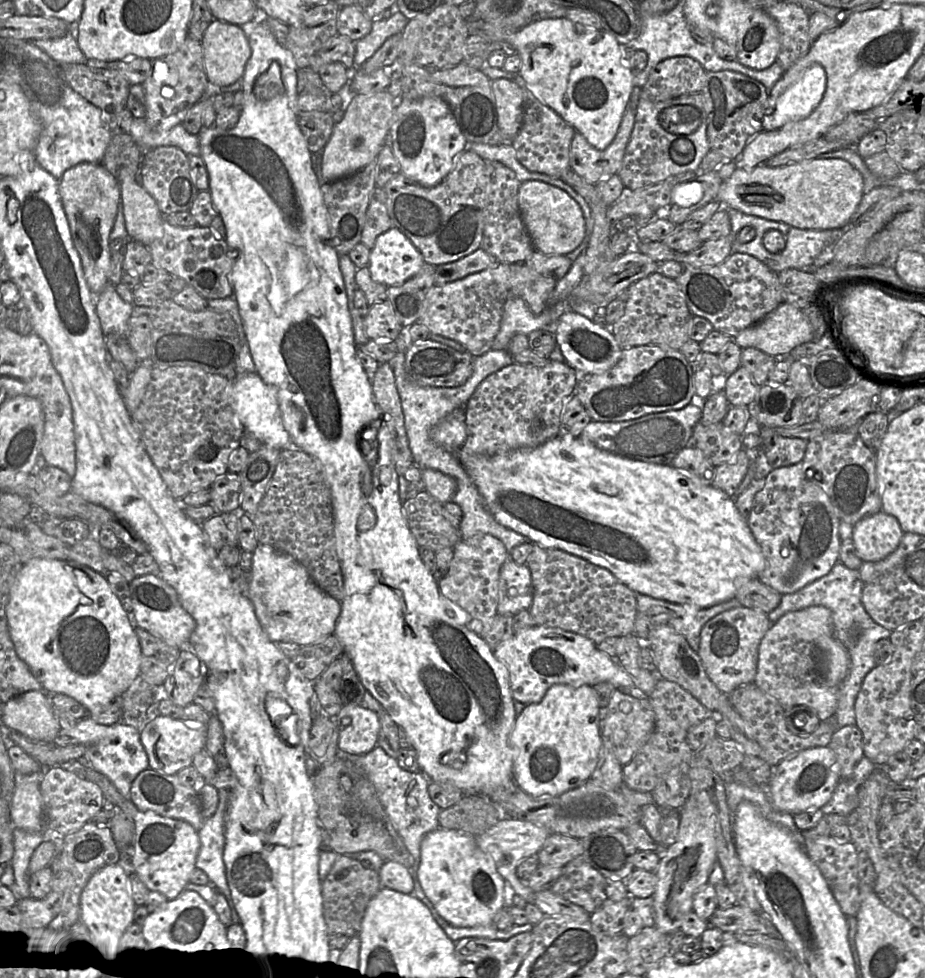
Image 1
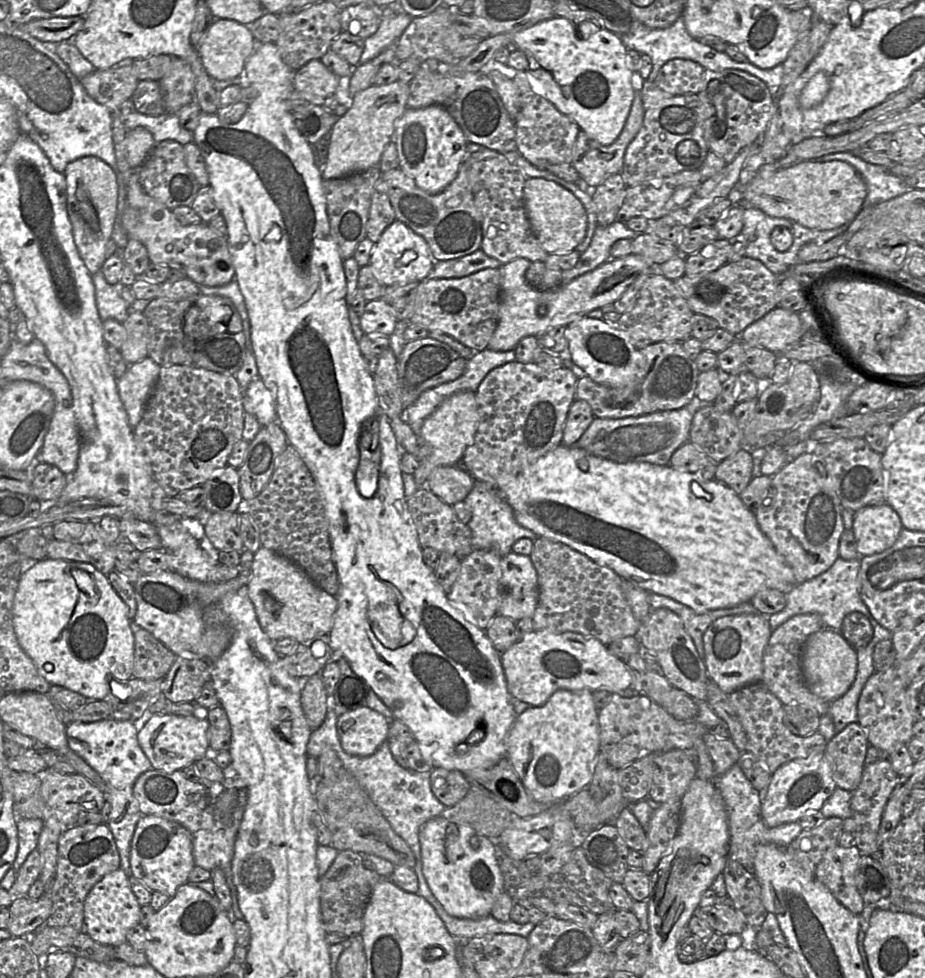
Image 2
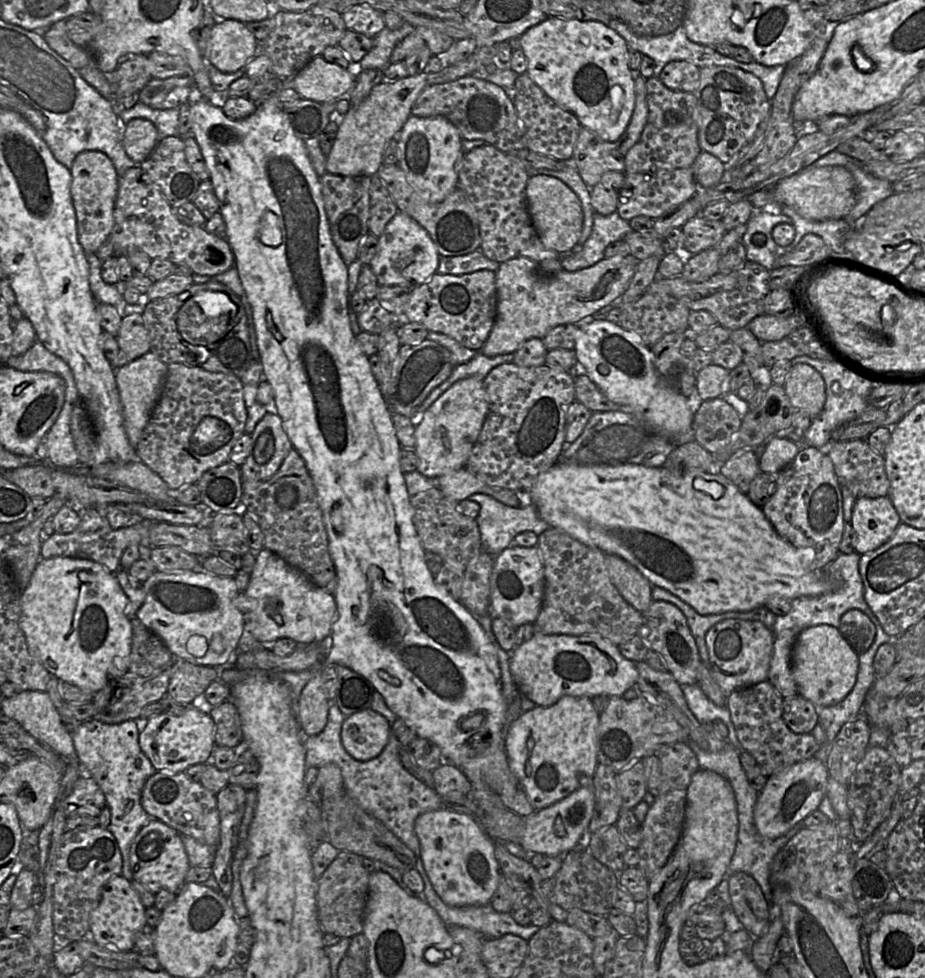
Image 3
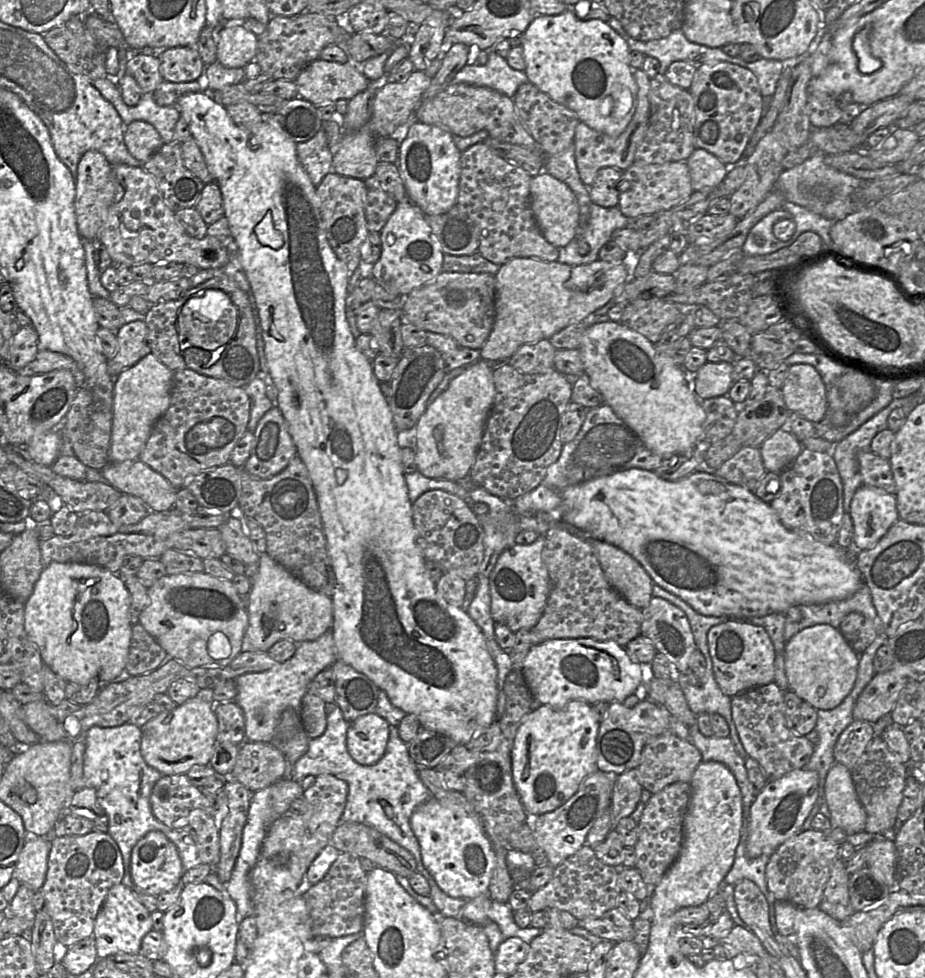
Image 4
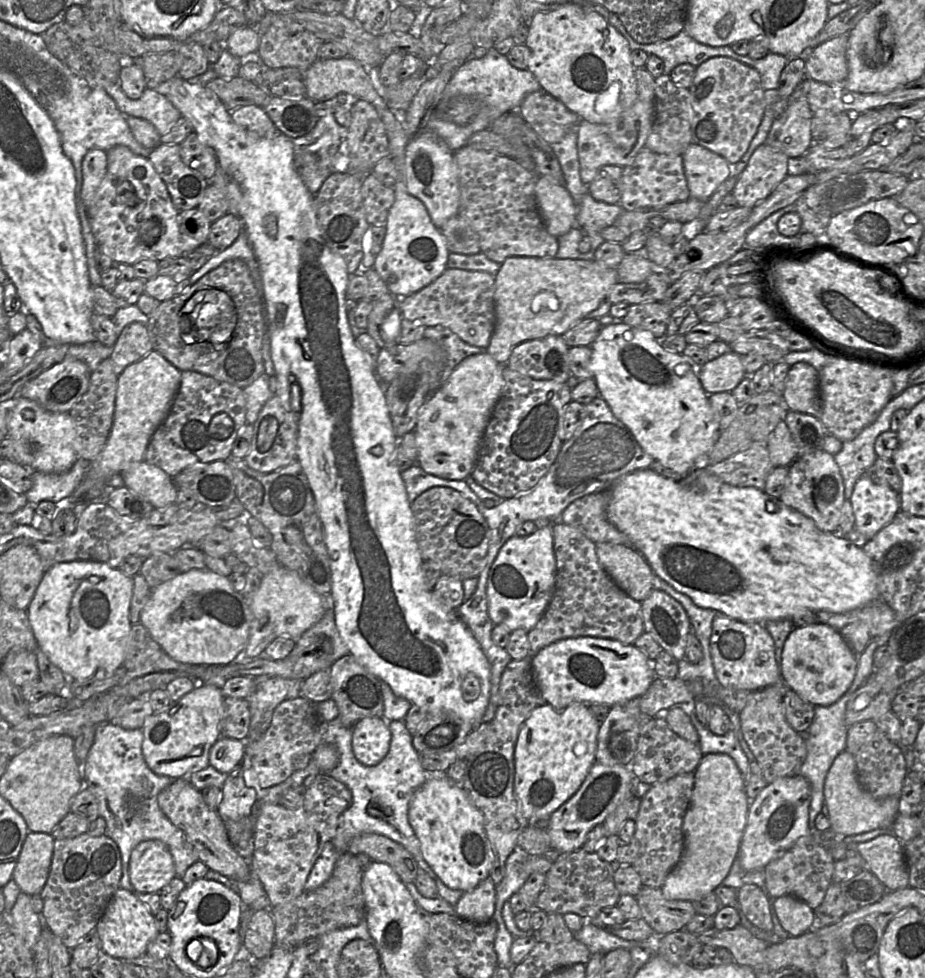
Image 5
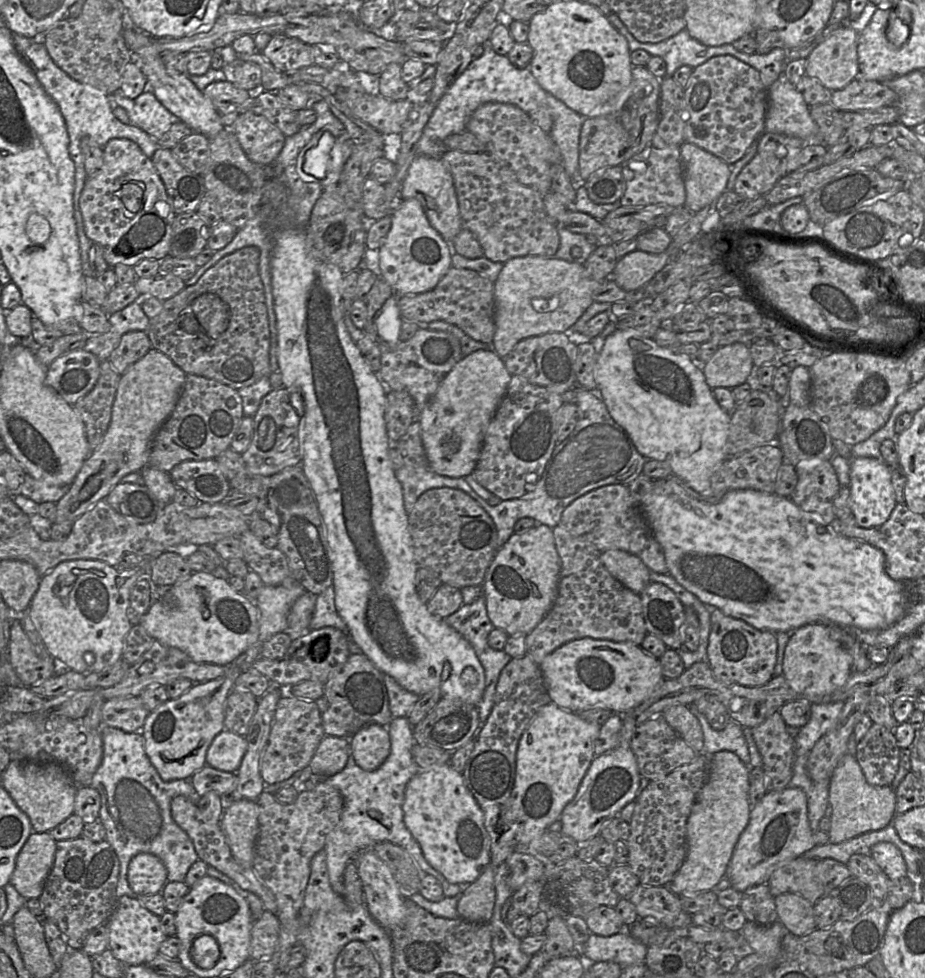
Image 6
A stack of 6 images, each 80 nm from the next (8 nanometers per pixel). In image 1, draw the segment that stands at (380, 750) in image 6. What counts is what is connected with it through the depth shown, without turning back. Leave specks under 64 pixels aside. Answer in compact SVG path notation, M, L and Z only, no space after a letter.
M343 705L336 716L338 749L345 754L367 754L377 746L378 714L363 705Z

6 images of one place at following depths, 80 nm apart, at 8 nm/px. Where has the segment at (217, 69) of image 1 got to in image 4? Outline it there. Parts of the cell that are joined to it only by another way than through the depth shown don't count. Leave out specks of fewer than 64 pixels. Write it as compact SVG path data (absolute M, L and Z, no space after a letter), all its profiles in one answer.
M222 23L217 31L216 60L229 68L244 68L255 60L258 36L241 23Z

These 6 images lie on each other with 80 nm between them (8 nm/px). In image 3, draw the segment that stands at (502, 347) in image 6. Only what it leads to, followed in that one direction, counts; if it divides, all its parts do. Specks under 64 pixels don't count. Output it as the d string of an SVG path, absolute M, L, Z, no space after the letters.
M631 254L619 259L603 259L575 272L561 270L553 275L539 273L539 263L516 257L500 264L496 272L497 316L479 352L493 357L514 353L527 340L542 339L552 328L574 324L602 307L619 300L635 274L639 260Z

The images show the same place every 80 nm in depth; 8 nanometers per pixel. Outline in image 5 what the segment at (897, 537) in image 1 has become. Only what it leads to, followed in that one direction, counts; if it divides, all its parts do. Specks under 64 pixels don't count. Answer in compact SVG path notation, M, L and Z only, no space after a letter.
M871 472L856 482L850 498L855 528L867 540L892 522L900 510L899 494Z

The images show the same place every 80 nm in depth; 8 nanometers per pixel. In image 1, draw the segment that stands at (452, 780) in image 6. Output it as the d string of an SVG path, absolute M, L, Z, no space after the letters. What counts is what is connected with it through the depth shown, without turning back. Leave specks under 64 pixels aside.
M438 827L426 834L421 842L421 858L417 877L423 892L438 914L454 927L491 925L497 911L505 907L504 879L497 872L494 860L478 847L474 835L464 831Z

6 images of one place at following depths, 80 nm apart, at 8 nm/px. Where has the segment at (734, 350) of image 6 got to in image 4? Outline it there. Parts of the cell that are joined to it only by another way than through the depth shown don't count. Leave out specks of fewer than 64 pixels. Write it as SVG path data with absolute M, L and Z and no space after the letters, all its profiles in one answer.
M706 362L694 373L694 394L701 400L727 395L731 386L733 363Z

